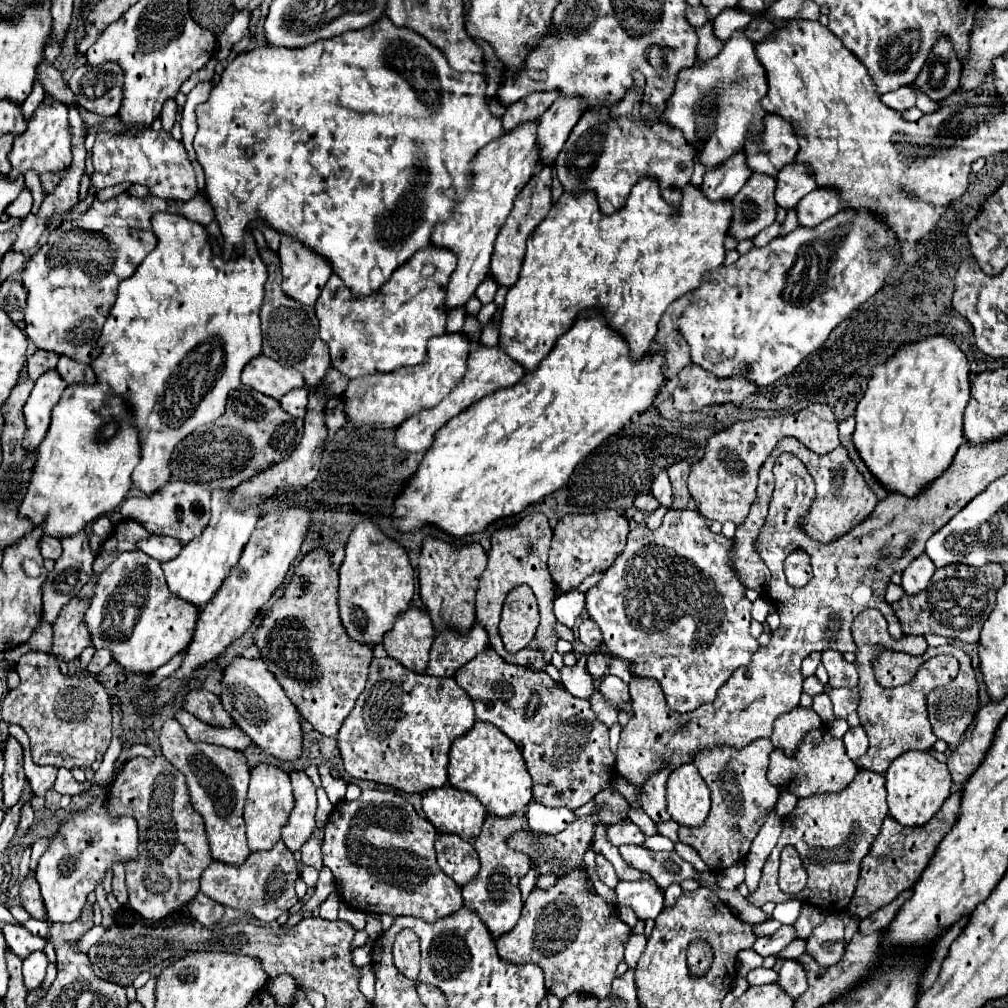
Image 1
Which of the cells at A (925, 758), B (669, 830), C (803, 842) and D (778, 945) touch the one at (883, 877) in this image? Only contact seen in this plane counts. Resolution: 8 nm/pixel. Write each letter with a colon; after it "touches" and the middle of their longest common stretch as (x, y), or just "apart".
A: touches (926, 821)
B: apart
C: touches (861, 860)
D: apart

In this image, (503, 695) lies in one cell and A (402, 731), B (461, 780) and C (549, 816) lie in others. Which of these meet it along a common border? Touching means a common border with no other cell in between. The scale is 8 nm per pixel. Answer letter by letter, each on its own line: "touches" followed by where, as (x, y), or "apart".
A: touches (467, 695)
B: touches (519, 749)
C: touches (552, 806)

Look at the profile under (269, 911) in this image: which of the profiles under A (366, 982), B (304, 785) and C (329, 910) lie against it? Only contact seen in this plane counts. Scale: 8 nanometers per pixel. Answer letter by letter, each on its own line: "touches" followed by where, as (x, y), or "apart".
A: apart
B: touches (286, 846)
C: apart

